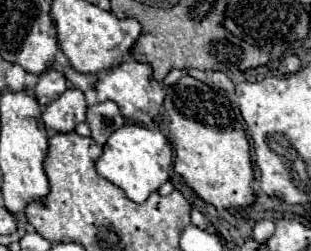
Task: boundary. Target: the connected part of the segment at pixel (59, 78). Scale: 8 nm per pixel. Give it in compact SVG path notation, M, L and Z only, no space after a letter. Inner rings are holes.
M49 68L43 74L39 74L39 82L35 86L35 98L39 100L41 106L47 106L55 98L59 98L59 94L63 94L63 90L67 90L65 76L61 72Z

